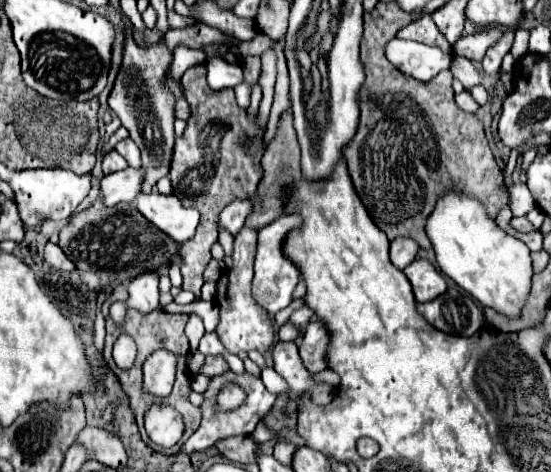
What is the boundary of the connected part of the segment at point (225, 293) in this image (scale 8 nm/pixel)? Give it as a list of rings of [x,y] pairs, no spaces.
[[[242,227],[242,231],[234,237],[234,255],[232,255],[234,265],[232,269],[222,273],[216,289],[216,303],[220,307],[220,323],[216,327],[216,333],[220,335],[224,347],[234,355],[250,349],[264,353],[274,343],[274,325],[268,319],[268,313],[262,311],[262,307],[250,295],[254,257],[256,257],[256,231]]]

